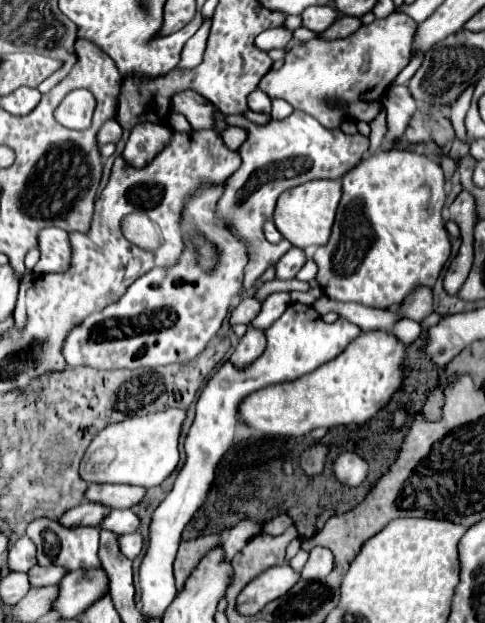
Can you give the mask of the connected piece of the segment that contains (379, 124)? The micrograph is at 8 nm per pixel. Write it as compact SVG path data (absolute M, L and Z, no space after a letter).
M381 104L381 110L379 110L379 114L375 116L375 120L371 120L371 146L369 146L369 154L375 154L377 150L379 150L379 146L381 146L381 142L383 142L383 138L385 138L385 134L387 134L387 112L385 112L385 108L383 108L383 104Z

